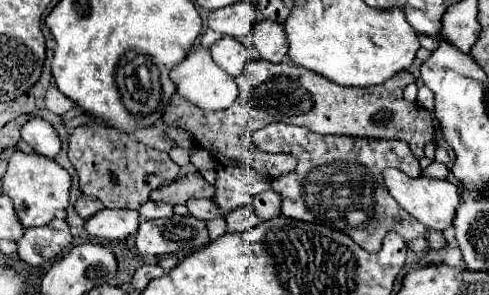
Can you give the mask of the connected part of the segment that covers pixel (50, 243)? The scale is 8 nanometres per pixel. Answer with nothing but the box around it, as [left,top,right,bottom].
[18,219,72,265]

